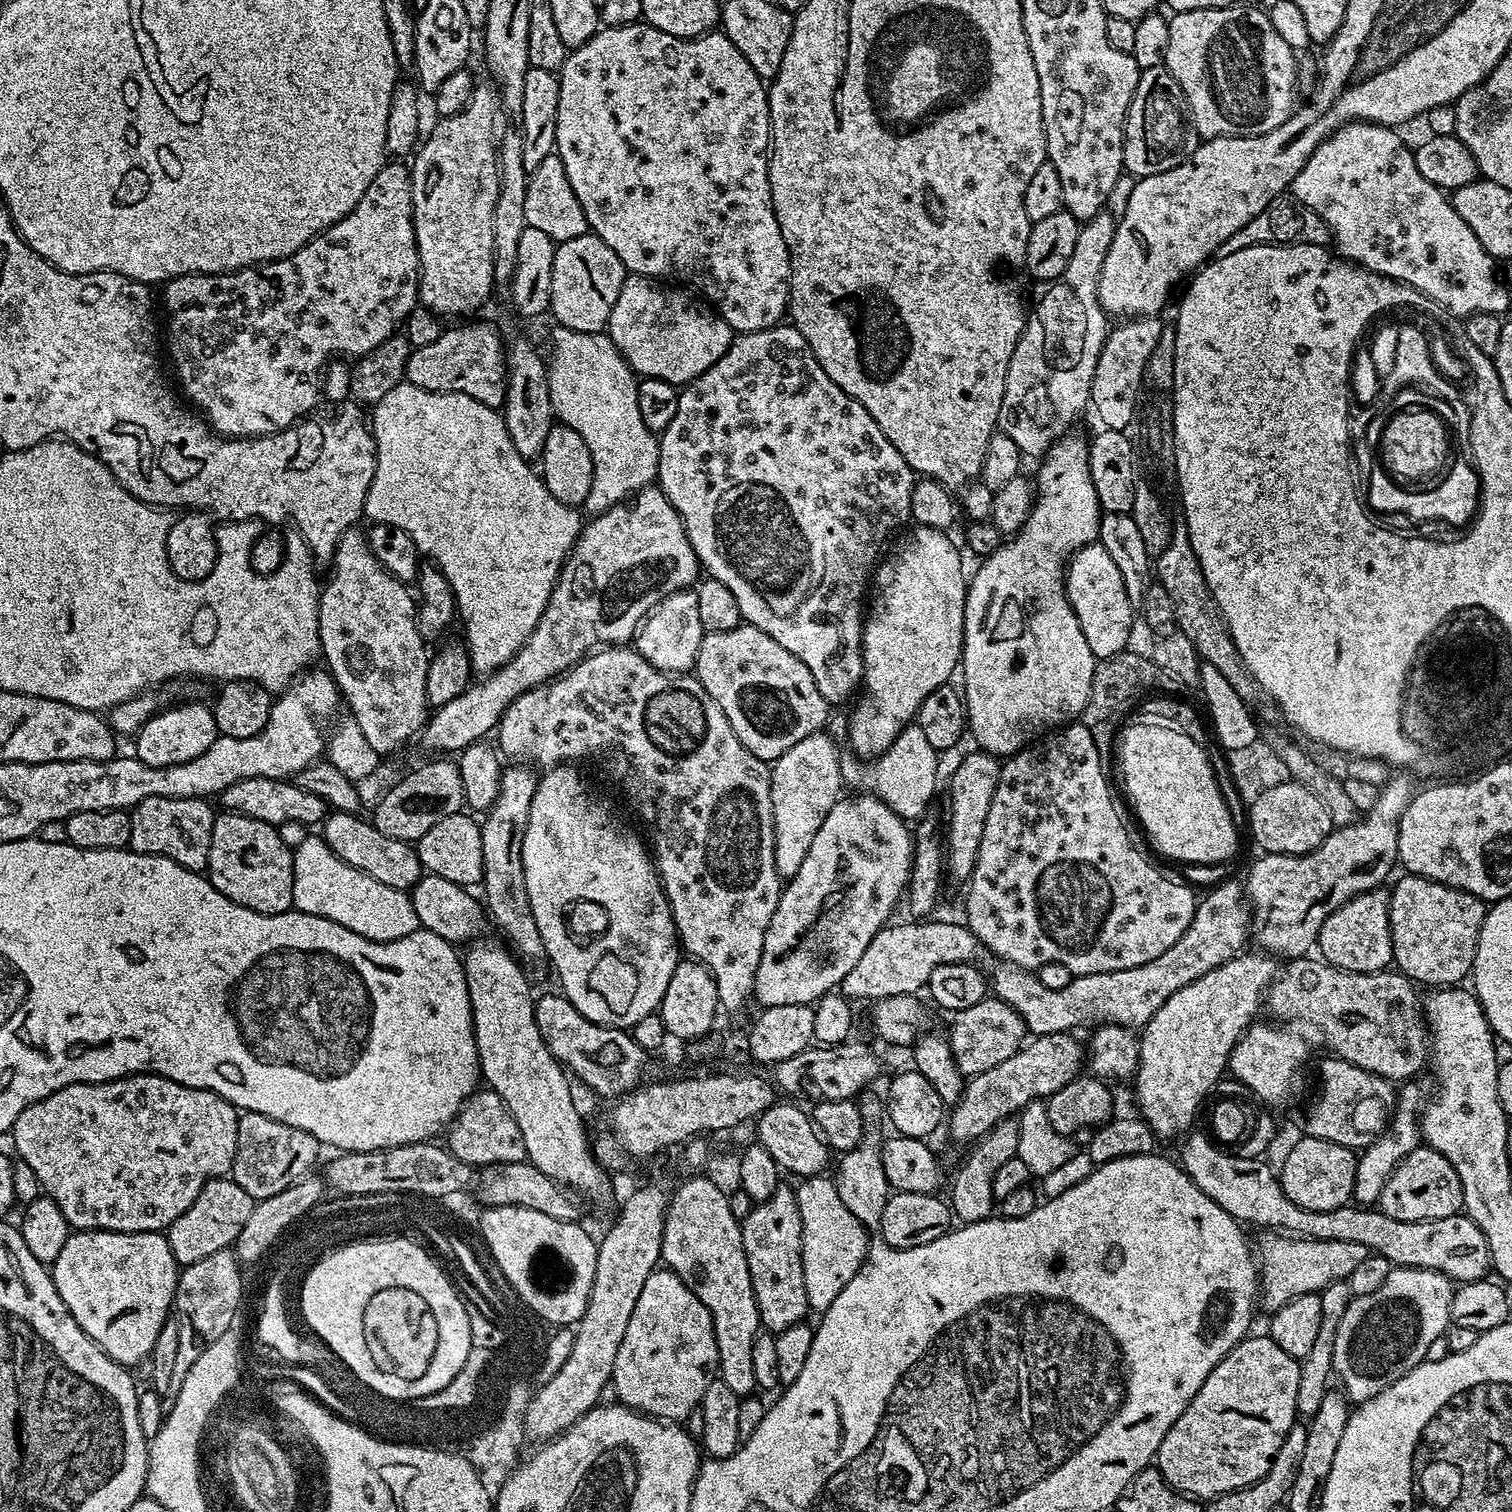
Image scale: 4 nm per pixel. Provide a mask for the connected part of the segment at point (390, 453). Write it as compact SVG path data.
M402 382L394 386L394 390L386 394L386 398L379 400L371 412L370 434L376 440L376 473L364 499L365 513L371 516L372 512L376 524L388 524L391 528L405 532L416 543L417 553L442 570L446 582L450 582L452 587L459 619L461 621L464 619L465 638L463 639L466 641L469 658L473 662L493 660L493 665L496 666L503 664L505 660L512 660L514 654L518 654L518 650L530 638L534 626L538 626L538 618L542 618L550 602L550 594L554 590L556 580L560 577L560 571L564 569L564 562L580 536L581 513L571 504L558 502L558 498L554 498L554 494L546 490L543 475L538 474L537 469L529 461L521 458L518 450L514 450L514 442L510 442L510 434L504 425L503 415L497 409L486 406L466 394L431 392Z

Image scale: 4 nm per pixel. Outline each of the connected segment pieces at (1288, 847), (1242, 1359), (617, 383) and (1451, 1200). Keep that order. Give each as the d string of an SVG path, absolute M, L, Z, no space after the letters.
M1293 779L1258 794L1257 800L1247 811L1248 828L1252 831L1257 846L1261 848L1259 851L1264 854L1273 852L1287 856L1304 856L1322 846L1334 827L1330 810L1326 810L1326 802L1322 802L1318 794Z
M1249 1334L1245 1336L1244 1339L1238 1342L1238 1346L1234 1346L1234 1350L1230 1350L1230 1354L1226 1354L1222 1358L1222 1362L1218 1362L1218 1366L1214 1366L1214 1370L1210 1370L1206 1382L1202 1382L1202 1390L1198 1390L1198 1394L1194 1394L1194 1398L1188 1403L1186 1410L1182 1410L1178 1422L1174 1422L1174 1426L1170 1426L1170 1430L1166 1430L1166 1434L1156 1451L1154 1461L1155 1467L1160 1469L1164 1481L1170 1487L1175 1488L1177 1492L1183 1492L1189 1498L1207 1502L1215 1500L1218 1496L1224 1496L1228 1492L1250 1486L1262 1479L1266 1474L1266 1470L1270 1470L1270 1466L1274 1462L1274 1454L1278 1454L1278 1446L1282 1446L1286 1434L1291 1430L1292 1425L1297 1423L1296 1403L1298 1402L1299 1373L1300 1360L1286 1354L1286 1350L1282 1350L1282 1346L1278 1346L1278 1342L1274 1342L1271 1335L1255 1336L1255 1334Z
M559 326L553 327L552 332L552 357L547 357L548 365L548 385L550 386L550 402L555 419L561 424L570 426L570 430L576 431L583 440L586 441L586 447L590 450L590 458L594 462L594 482L590 482L590 494L586 494L586 502L582 506L583 511L588 514L599 514L606 509L612 508L615 504L623 504L629 498L641 492L643 488L649 487L656 480L656 471L658 470L658 458L660 457L660 441L657 433L650 431L646 422L642 422L642 413L638 411L638 377L633 372L631 366L624 361L624 356L614 346L612 339L608 337L607 331L602 332L579 332Z
M1421 1146L1415 1148L1390 1174L1390 1182L1380 1195L1379 1211L1390 1218L1402 1222L1418 1222L1434 1218L1450 1218L1463 1209L1462 1182L1458 1182L1458 1174L1442 1154L1432 1148Z

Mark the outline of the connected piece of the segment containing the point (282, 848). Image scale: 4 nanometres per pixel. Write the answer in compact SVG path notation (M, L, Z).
M224 810L217 815L214 822L206 875L208 881L219 892L226 894L226 898L238 902L238 906L246 906L262 914L287 912L292 908L292 883L294 882L292 853L293 849L288 848L286 842L282 842L277 825L258 822L258 818L250 818L237 812Z

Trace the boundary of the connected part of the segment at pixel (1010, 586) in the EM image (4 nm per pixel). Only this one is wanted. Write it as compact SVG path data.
M1076 435L1062 437L1044 453L1039 461L1040 469L1034 475L1032 513L1019 532L983 557L984 565L973 576L971 573L968 580L962 657L962 695L968 714L967 727L970 736L980 743L977 745L997 758L1012 756L1027 748L1041 734L1075 721L1090 698L1097 659L1068 601L1066 562L1079 548L1097 543L1102 509L1090 478L1089 441Z

